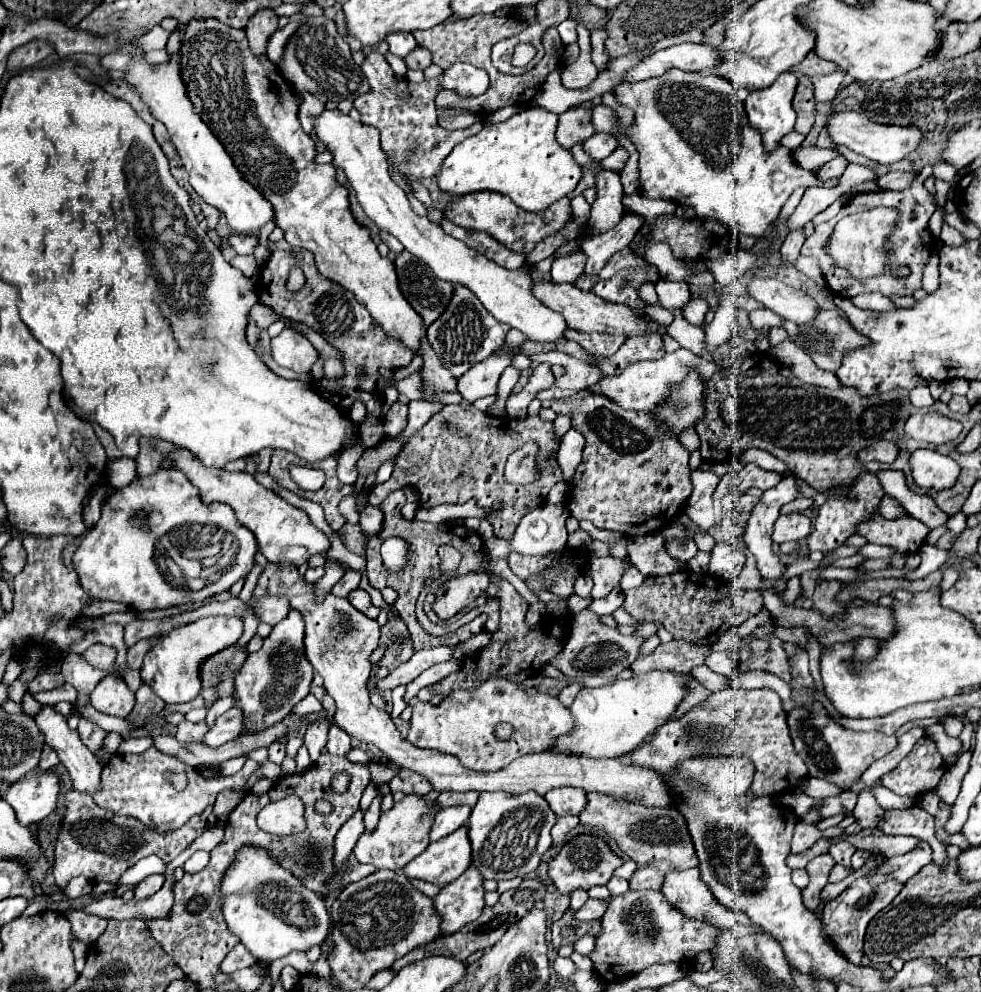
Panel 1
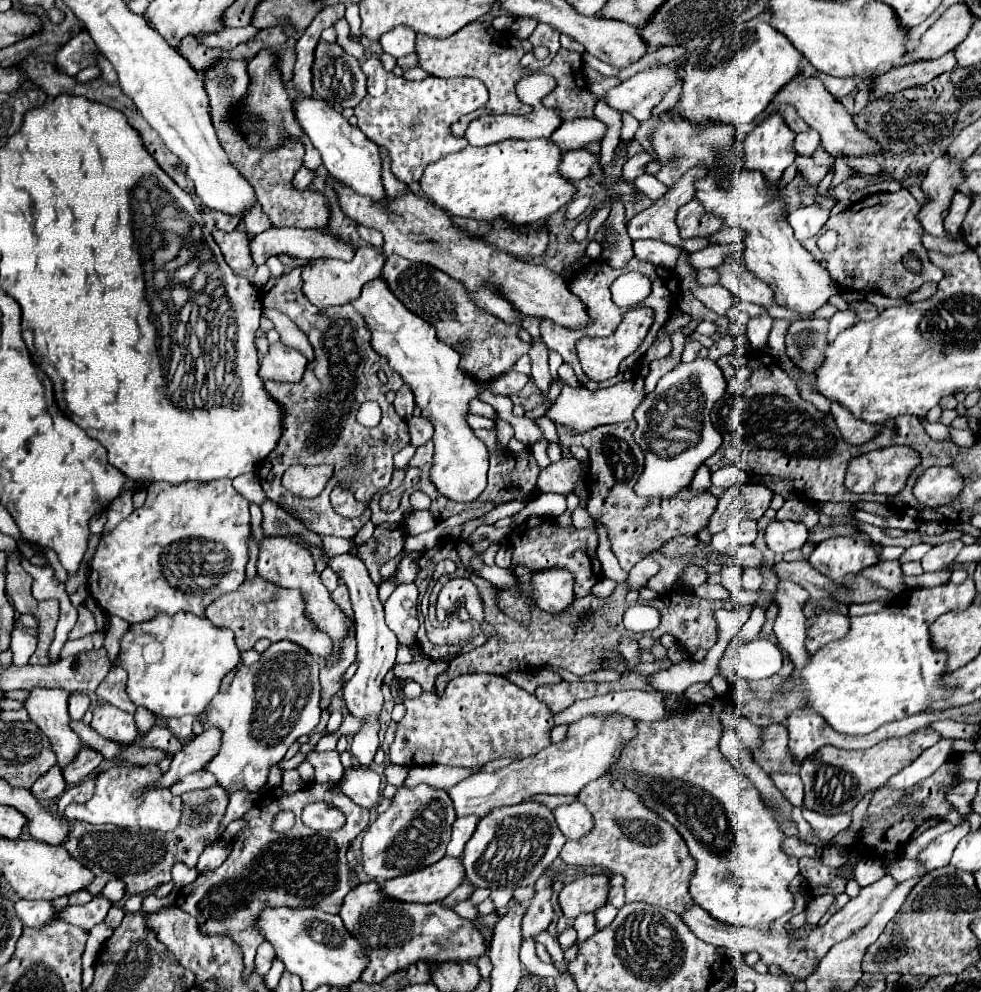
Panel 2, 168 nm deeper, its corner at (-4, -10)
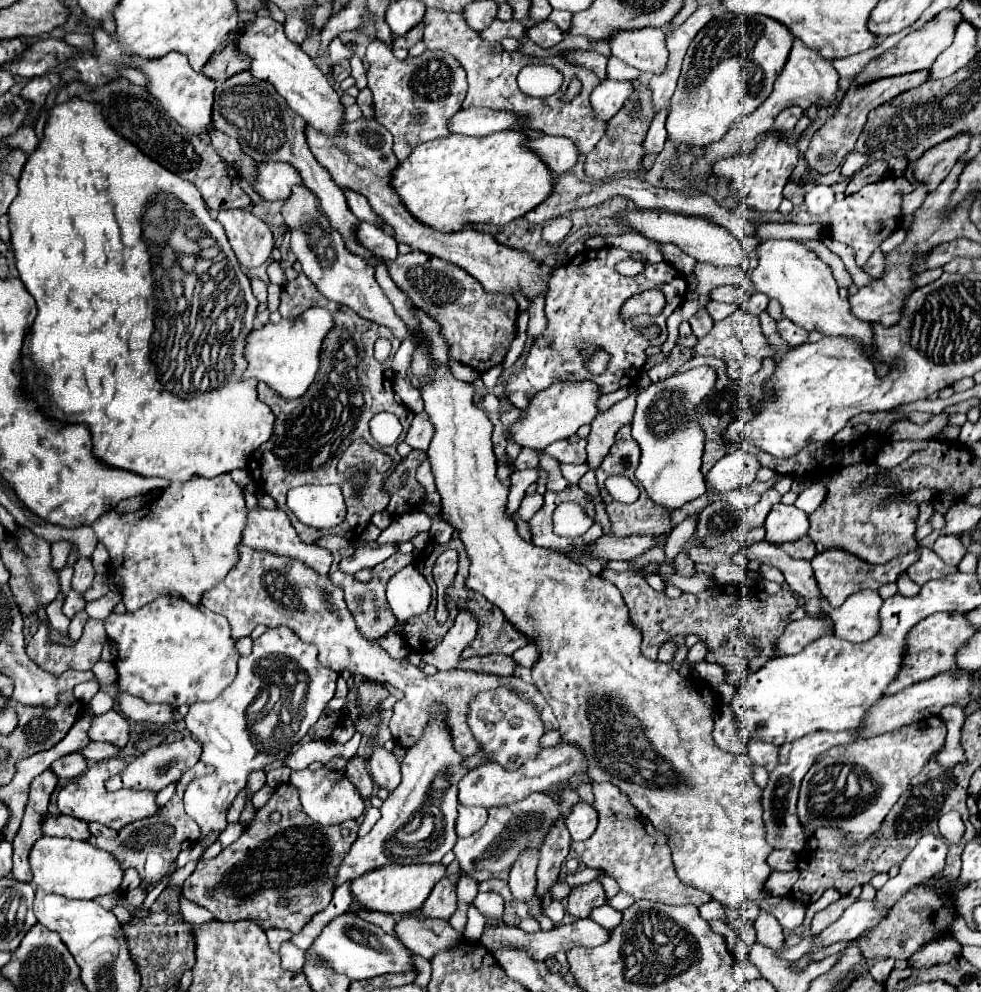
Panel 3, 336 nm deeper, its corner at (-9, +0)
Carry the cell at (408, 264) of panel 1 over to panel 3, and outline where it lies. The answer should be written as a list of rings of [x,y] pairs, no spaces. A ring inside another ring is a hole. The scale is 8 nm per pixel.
[[[421,251],[399,255],[389,265],[389,275],[421,311],[439,323],[441,335],[449,345],[449,357],[481,373],[503,361],[515,337],[513,313],[517,313],[517,301],[513,295],[487,293],[465,269]]]

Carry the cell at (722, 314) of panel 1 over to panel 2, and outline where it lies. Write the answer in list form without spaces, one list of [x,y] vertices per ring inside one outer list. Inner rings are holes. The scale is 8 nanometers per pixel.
[[[698,357],[692,363],[680,363],[676,369],[666,373],[658,381],[656,389],[646,395],[644,403],[640,403],[640,407],[636,409],[636,415],[634,415],[634,419],[638,423],[638,427],[634,431],[634,439],[644,449],[644,457],[646,457],[644,473],[642,473],[640,481],[636,483],[636,493],[640,493],[640,497],[672,497],[672,495],[676,495],[684,485],[690,485],[696,465],[704,463],[710,455],[714,455],[720,449],[722,435],[714,429],[714,425],[710,421],[710,411],[724,393],[726,393],[726,379],[722,375],[722,369],[710,357]]]

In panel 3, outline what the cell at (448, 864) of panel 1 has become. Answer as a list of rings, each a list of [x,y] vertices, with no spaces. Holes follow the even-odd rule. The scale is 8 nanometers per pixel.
[[[441,863],[433,865],[409,865],[409,867],[381,867],[381,871],[371,871],[369,875],[361,875],[361,879],[355,879],[351,883],[351,895],[353,901],[359,903],[359,907],[367,911],[381,911],[391,915],[405,915],[411,911],[417,911],[423,901],[429,897],[429,891],[433,889],[433,883],[445,875],[445,867]]]

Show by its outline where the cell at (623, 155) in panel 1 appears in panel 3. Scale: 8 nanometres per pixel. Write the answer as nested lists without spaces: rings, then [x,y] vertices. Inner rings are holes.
[[[667,109],[659,111],[649,127],[649,133],[647,133],[647,139],[645,139],[645,151],[647,153],[661,153],[663,151],[663,145],[665,145],[665,139],[667,139],[667,129],[665,129],[665,119],[667,119]]]

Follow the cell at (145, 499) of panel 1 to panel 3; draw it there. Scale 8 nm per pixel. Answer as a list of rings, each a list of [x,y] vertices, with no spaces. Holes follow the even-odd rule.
[[[217,475],[217,479],[191,479],[189,483],[171,483],[169,489],[163,491],[163,495],[159,497],[157,503],[153,503],[151,507],[143,507],[135,513],[119,514],[117,511],[107,511],[105,515],[101,515],[91,527],[99,539],[99,543],[103,543],[111,555],[111,565],[113,571],[119,573],[123,577],[123,603],[127,607],[127,611],[137,611],[139,607],[143,607],[145,603],[151,603],[153,599],[157,599],[159,595],[169,595],[169,591],[179,591],[191,605],[199,605],[201,595],[215,587],[217,583],[221,583],[221,579],[229,573],[229,569],[233,569],[233,563],[237,563],[237,543],[241,543],[241,531],[245,525],[245,515],[247,515],[247,507],[243,501],[243,489],[239,485],[233,483],[231,475]]]

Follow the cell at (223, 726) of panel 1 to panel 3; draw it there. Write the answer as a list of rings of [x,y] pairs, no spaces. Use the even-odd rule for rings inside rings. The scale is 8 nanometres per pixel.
[[[183,737],[181,741],[173,741],[173,743],[161,743],[149,751],[145,751],[143,755],[135,757],[125,771],[121,771],[119,775],[111,777],[105,783],[107,791],[117,791],[117,789],[135,789],[135,791],[153,791],[159,793],[161,789],[165,789],[171,783],[177,783],[181,779],[181,775],[191,769],[201,757],[201,743],[197,743],[193,737]]]

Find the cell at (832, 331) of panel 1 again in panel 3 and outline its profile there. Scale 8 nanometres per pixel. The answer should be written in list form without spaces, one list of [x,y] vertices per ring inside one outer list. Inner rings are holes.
[[[785,317],[781,321],[777,321],[777,333],[789,345],[803,345],[809,335],[809,333],[805,333],[805,329],[797,327],[793,321],[789,321]]]

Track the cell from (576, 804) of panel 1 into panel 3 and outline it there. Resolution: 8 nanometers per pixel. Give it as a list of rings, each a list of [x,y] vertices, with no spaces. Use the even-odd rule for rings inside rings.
[[[581,801],[573,807],[573,811],[569,813],[565,823],[567,823],[567,829],[569,829],[573,841],[585,841],[597,829],[597,811],[595,811],[595,807]]]

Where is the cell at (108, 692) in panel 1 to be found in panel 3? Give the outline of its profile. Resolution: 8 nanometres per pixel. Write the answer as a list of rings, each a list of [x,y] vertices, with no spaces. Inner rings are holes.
[[[111,709],[103,715],[95,715],[91,721],[91,727],[89,727],[89,739],[107,741],[115,747],[125,747],[129,741],[129,723],[115,709]]]

